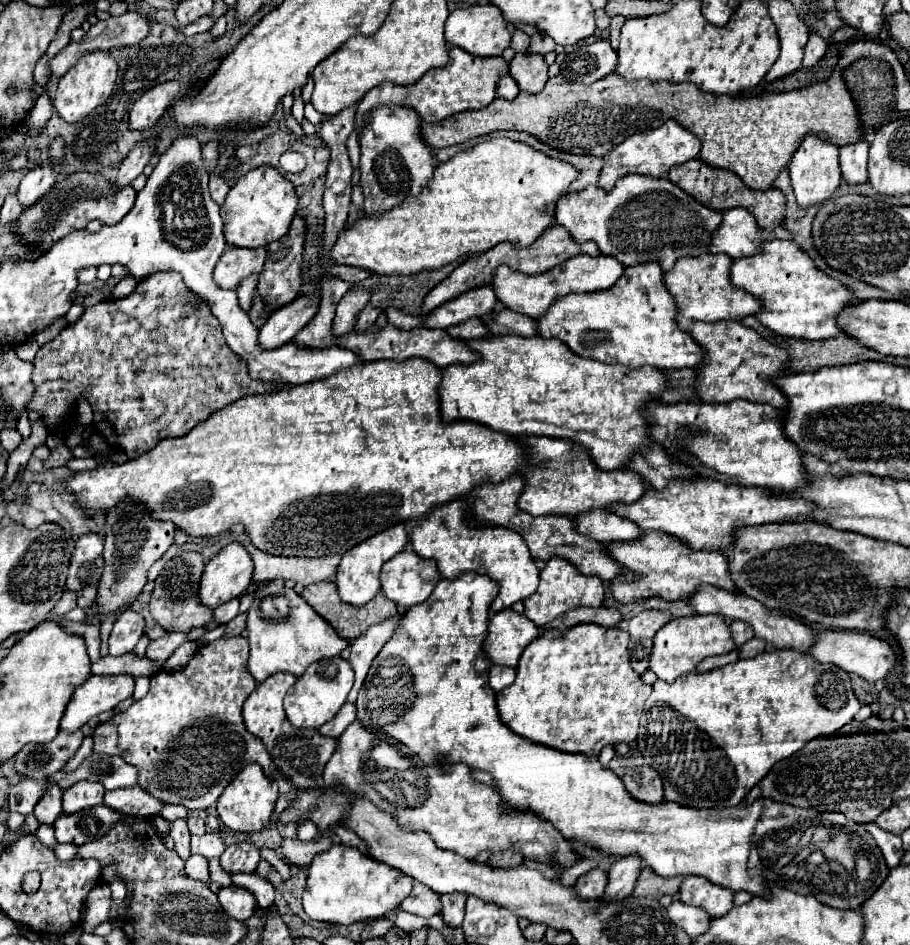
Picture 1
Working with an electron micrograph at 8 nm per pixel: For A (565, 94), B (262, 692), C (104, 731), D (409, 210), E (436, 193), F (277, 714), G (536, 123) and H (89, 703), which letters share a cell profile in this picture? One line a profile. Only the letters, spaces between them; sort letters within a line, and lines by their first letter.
A G
B F
C
D E
H

